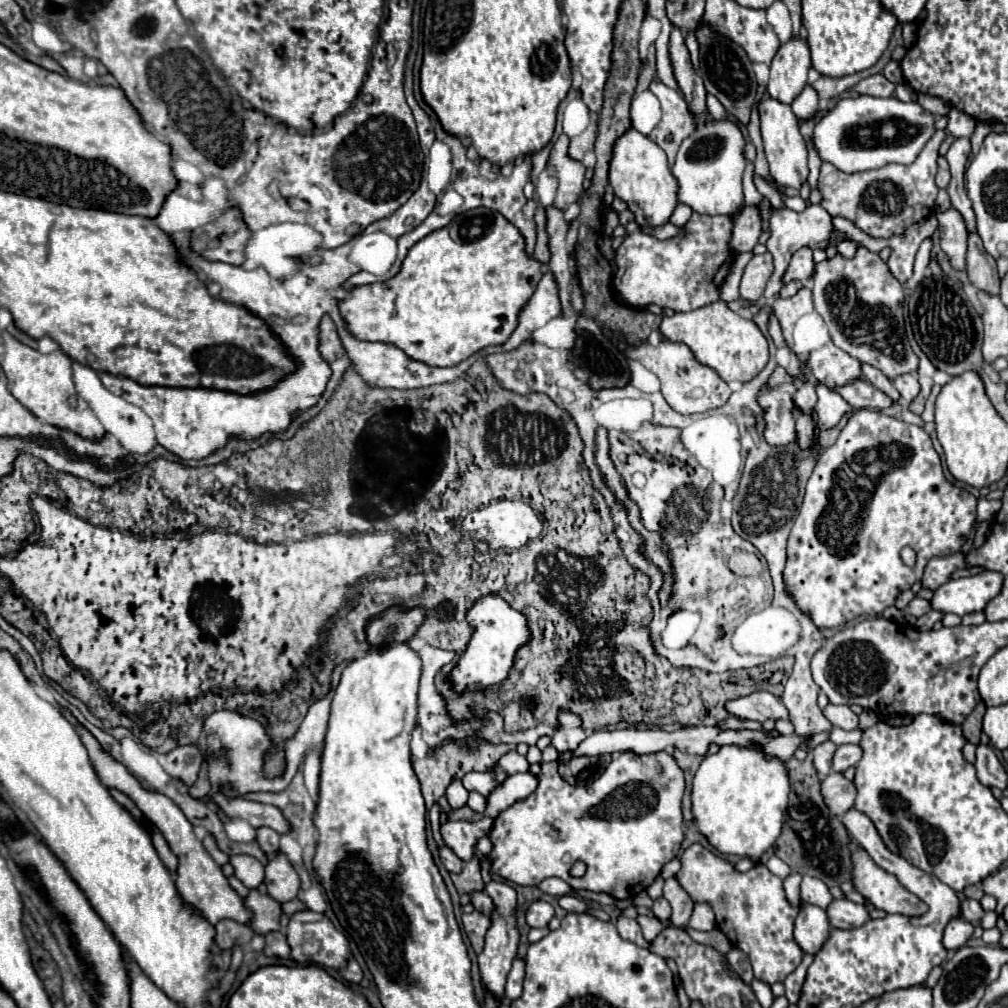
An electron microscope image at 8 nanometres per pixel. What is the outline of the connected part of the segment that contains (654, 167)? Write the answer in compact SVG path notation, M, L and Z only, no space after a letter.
M634 127L626 129L612 147L612 159L608 169L608 183L614 189L614 195L628 203L628 209L634 211L636 221L640 225L658 227L666 223L678 203L676 179L672 177L666 161L666 153L646 135L634 131Z

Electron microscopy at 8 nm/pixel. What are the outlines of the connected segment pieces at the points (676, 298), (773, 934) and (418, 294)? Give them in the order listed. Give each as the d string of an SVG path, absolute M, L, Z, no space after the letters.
M692 213L690 221L682 227L684 237L670 237L666 241L660 241L656 237L644 235L640 231L626 235L624 243L616 251L616 265L618 271L612 279L612 285L618 293L618 297L630 305L630 307L646 307L648 303L656 303L660 307L670 307L674 311L692 311L704 305L710 305L720 299L720 287L724 279L728 277L732 263L734 263L734 251L730 247L734 219L730 215L698 215Z
M692 843L680 857L682 861L682 869L676 873L678 883L684 887L684 891L692 897L694 903L708 903L716 915L716 927L730 939L732 947L744 951L752 963L754 969L754 977L758 981L764 981L768 985L776 983L776 981L784 981L802 961L802 949L798 947L798 943L794 943L794 919L798 915L798 907L792 907L784 895L784 887L782 887L782 879L772 875L762 863L756 863L750 871L740 873L734 869L734 865L730 861L726 861L724 857L714 855L710 849L702 847L700 843Z
M478 207L458 213L448 227L420 239L410 249L396 277L352 289L352 293L340 301L340 313L350 333L362 341L392 343L416 361L432 367L450 367L468 359L482 347L506 343L514 327L518 327L518 311L530 301L542 275L542 263L526 253L522 233L502 213Z

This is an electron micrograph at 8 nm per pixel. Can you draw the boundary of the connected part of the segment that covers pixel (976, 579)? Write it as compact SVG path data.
M984 571L966 579L952 579L944 583L932 597L932 609L942 613L956 613L960 617L984 611L990 599L1002 591L1002 573Z

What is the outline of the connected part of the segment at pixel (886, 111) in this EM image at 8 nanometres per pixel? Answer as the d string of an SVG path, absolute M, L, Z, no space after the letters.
M858 95L854 97L844 97L840 99L830 113L814 127L814 147L820 153L824 161L830 161L844 173L856 173L856 171L868 171L868 169L880 169L888 163L912 163L922 147L930 141L934 135L934 117L932 113L924 111L916 101L904 103L896 97L888 99L878 99L870 95Z

